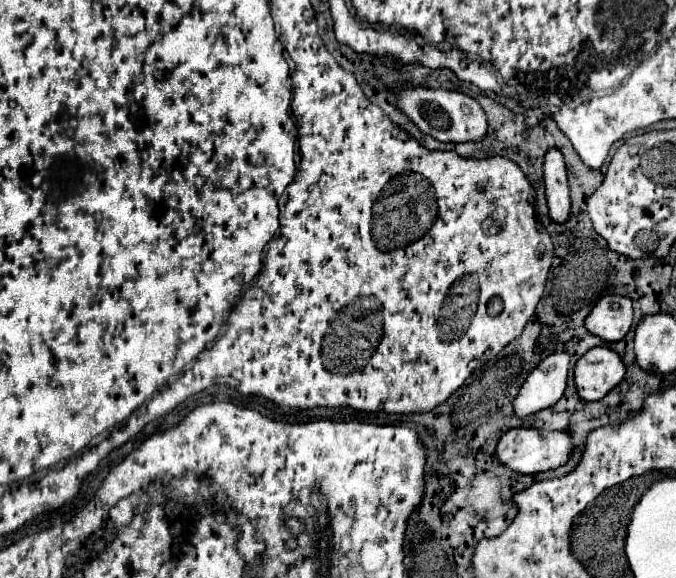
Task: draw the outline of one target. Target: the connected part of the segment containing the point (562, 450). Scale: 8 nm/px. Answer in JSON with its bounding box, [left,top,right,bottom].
[495,428,573,474]

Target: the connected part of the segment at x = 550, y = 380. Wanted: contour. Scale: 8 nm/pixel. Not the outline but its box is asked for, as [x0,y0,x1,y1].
[513,352,569,418]

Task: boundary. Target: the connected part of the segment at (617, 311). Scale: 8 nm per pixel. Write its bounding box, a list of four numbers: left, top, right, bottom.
[585,296,633,342]

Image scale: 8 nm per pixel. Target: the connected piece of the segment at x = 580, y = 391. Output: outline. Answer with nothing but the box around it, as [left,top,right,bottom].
[573,346,625,402]

